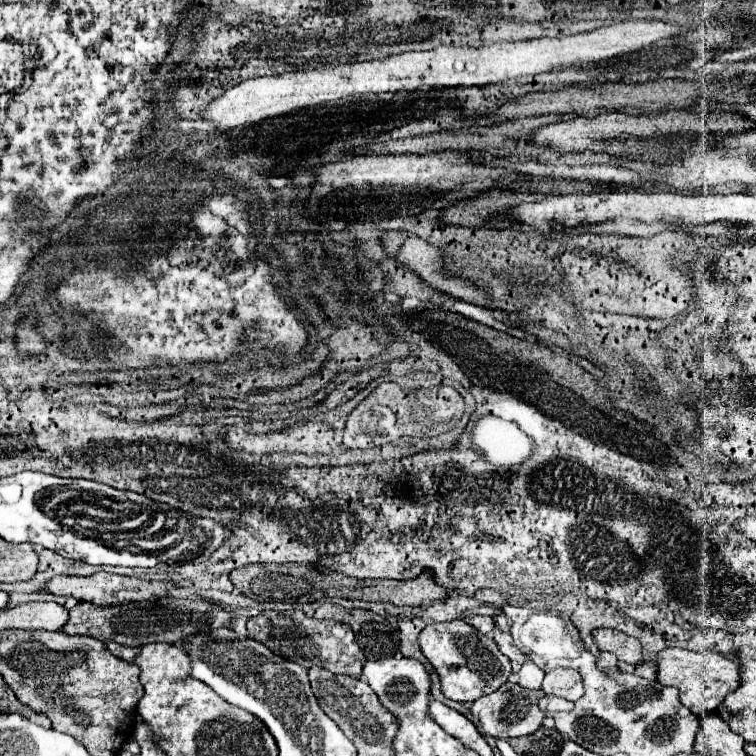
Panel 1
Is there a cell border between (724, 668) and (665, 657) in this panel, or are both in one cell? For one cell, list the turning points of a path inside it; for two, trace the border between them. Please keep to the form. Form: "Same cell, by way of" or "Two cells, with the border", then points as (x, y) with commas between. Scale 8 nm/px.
Same cell, by way of (721, 673), (692, 665), (680, 663)

